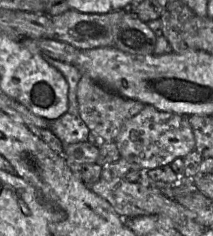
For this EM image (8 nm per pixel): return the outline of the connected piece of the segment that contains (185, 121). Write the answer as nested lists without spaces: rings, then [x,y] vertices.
[[[147,104],[138,114],[125,122],[114,142],[120,156],[136,163],[142,170],[170,165],[176,158],[184,158],[195,149],[195,138],[188,116],[160,111]]]

